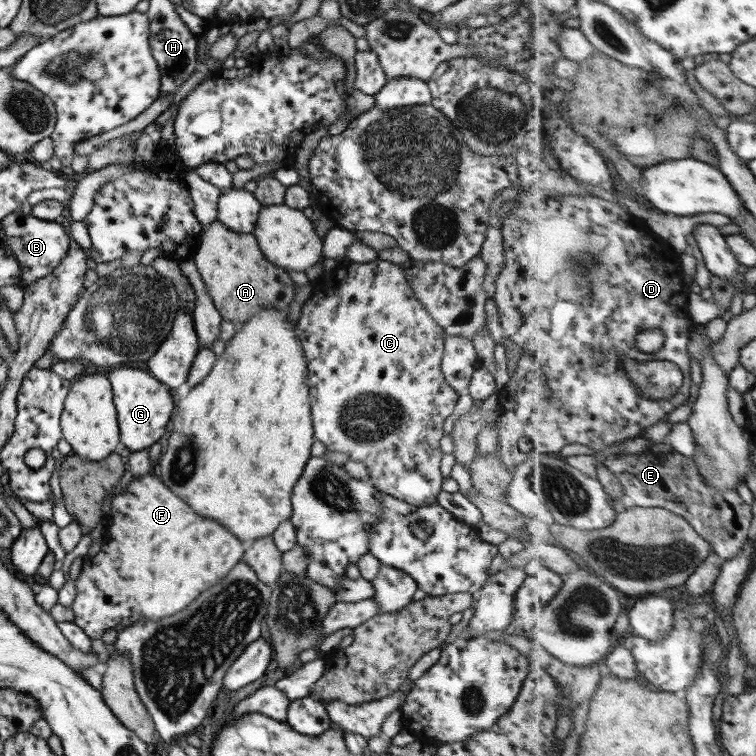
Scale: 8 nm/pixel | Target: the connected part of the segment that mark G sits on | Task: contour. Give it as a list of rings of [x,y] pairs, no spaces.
[[[121,368],[109,372],[106,378],[110,383],[112,401],[115,405],[119,441],[132,452],[148,449],[165,434],[166,422],[172,417],[173,400],[169,395],[169,389],[152,378],[146,369]]]

